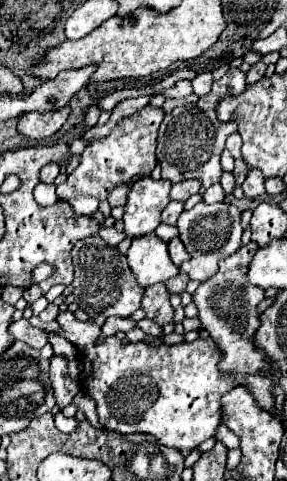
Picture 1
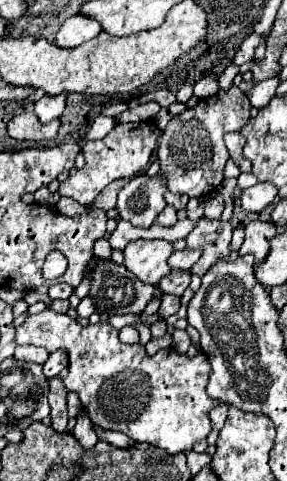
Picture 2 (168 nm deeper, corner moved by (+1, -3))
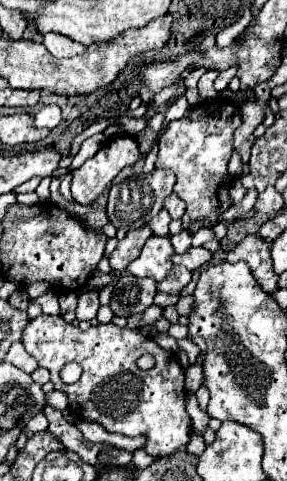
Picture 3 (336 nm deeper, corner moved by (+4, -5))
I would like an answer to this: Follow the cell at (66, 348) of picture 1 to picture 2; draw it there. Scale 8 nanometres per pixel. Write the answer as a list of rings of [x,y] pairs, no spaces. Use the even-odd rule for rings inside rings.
[[[56,351],[56,353],[52,353],[50,357],[48,357],[48,361],[42,365],[42,373],[48,377],[48,379],[52,379],[52,377],[56,377],[62,369],[66,369],[68,367],[68,355],[64,353],[64,351]]]

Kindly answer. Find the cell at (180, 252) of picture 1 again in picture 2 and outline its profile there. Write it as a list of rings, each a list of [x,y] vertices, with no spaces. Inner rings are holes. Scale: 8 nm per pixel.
[[[184,249],[184,251],[174,251],[168,259],[168,265],[172,269],[190,269],[198,259],[200,259],[200,249]]]

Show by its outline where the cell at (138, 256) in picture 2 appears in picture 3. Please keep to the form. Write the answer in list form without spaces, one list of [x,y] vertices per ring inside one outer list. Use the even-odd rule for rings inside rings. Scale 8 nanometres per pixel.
[[[151,235],[143,245],[141,255],[129,263],[127,271],[133,273],[135,277],[151,277],[155,281],[161,281],[171,271],[173,253],[175,251],[173,251],[169,237]]]

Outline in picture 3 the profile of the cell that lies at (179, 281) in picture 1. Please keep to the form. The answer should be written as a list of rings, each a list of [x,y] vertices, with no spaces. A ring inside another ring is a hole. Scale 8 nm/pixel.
[[[173,267],[171,273],[161,283],[157,283],[157,291],[179,295],[183,287],[187,287],[189,283],[191,283],[191,271],[187,271],[185,267]]]

